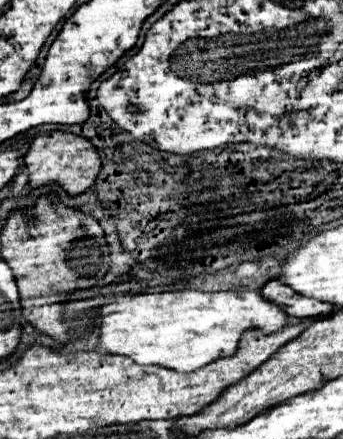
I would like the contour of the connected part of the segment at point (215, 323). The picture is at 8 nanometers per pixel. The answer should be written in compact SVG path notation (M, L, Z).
M194 289L114 297L100 309L100 345L108 353L126 355L140 365L158 365L178 373L196 371L220 357L236 353L242 333L260 329L264 335L288 325L288 315L264 299L260 291L204 293Z

